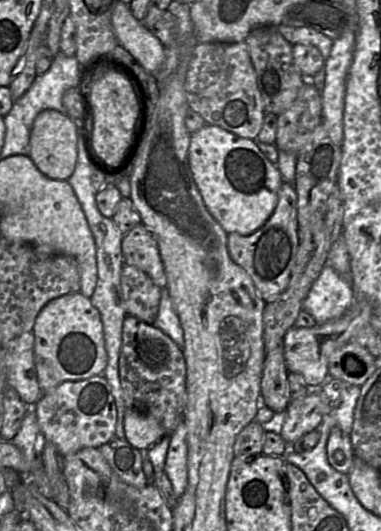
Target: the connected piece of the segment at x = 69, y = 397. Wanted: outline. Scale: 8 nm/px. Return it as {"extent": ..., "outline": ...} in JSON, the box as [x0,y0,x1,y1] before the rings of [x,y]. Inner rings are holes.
{"extent":[32,375,116,457],"outline":[[[103,375],[79,381],[65,381],[52,391],[42,393],[32,408],[36,414],[43,439],[54,444],[63,457],[85,447],[98,449],[99,446],[115,436],[116,405],[111,386]]]}

